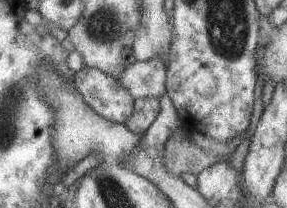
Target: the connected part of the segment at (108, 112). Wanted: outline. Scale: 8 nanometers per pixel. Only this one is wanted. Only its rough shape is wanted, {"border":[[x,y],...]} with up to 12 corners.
{"border":[[84,65],[75,83],[100,116],[125,124],[136,99],[121,79]]}

